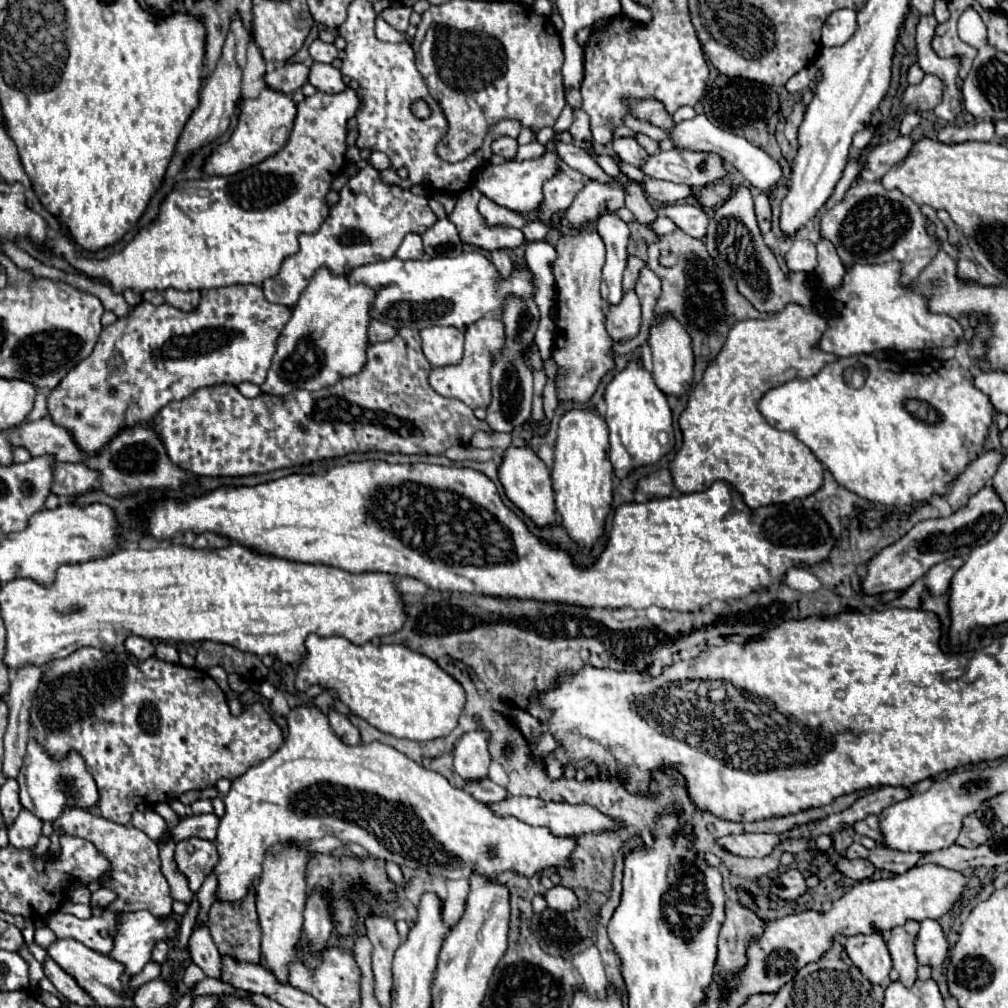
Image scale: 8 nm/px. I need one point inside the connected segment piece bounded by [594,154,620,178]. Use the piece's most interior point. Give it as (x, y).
(607, 164)

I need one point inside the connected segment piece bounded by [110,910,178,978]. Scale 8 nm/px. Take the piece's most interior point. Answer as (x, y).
(138, 932)

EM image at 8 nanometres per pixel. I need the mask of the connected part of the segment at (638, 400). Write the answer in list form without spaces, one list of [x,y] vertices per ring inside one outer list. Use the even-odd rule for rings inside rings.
[[[630,362],[608,384],[604,402],[606,402],[606,424],[610,432],[610,462],[614,466],[614,474],[618,478],[626,478],[634,468],[656,464],[664,456],[664,450],[656,440],[658,432],[664,430],[668,432],[670,438],[674,438],[672,434],[674,430],[668,400],[656,388],[652,374],[640,362]]]

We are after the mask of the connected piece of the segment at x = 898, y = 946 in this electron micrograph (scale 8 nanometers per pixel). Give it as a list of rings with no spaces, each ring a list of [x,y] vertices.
[[[910,920],[884,934],[886,946],[888,946],[892,962],[894,962],[894,970],[900,976],[904,986],[912,986],[916,980],[918,960],[914,954],[914,940],[918,936],[918,930],[920,930],[920,924]]]

